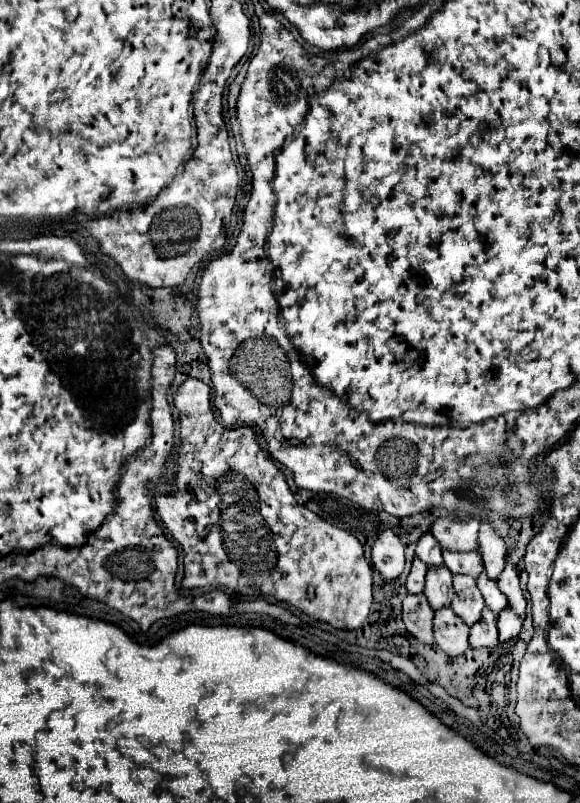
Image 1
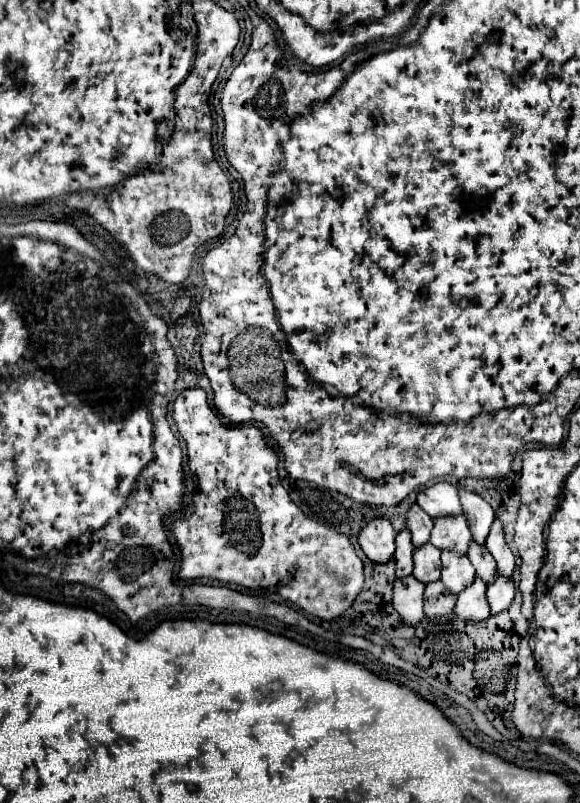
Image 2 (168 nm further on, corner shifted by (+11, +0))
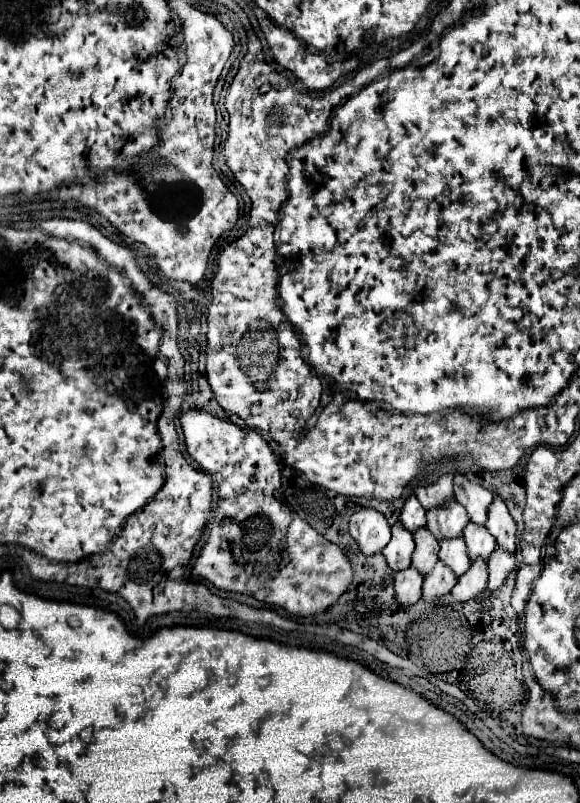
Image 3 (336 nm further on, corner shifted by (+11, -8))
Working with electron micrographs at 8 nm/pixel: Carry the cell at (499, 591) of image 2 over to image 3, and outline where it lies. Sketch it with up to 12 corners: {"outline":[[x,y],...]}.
{"outline":[[497,547],[489,565],[487,589],[497,591],[517,561]]}

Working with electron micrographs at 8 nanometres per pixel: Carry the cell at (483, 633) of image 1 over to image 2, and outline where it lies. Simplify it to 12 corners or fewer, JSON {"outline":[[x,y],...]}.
{"outline":[[475,577],[457,595],[455,613],[489,619],[487,584]]}

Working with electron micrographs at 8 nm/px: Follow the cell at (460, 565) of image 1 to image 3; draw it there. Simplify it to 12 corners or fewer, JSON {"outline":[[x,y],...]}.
{"outline":[[457,501],[427,513],[439,541],[461,537],[469,517]]}

